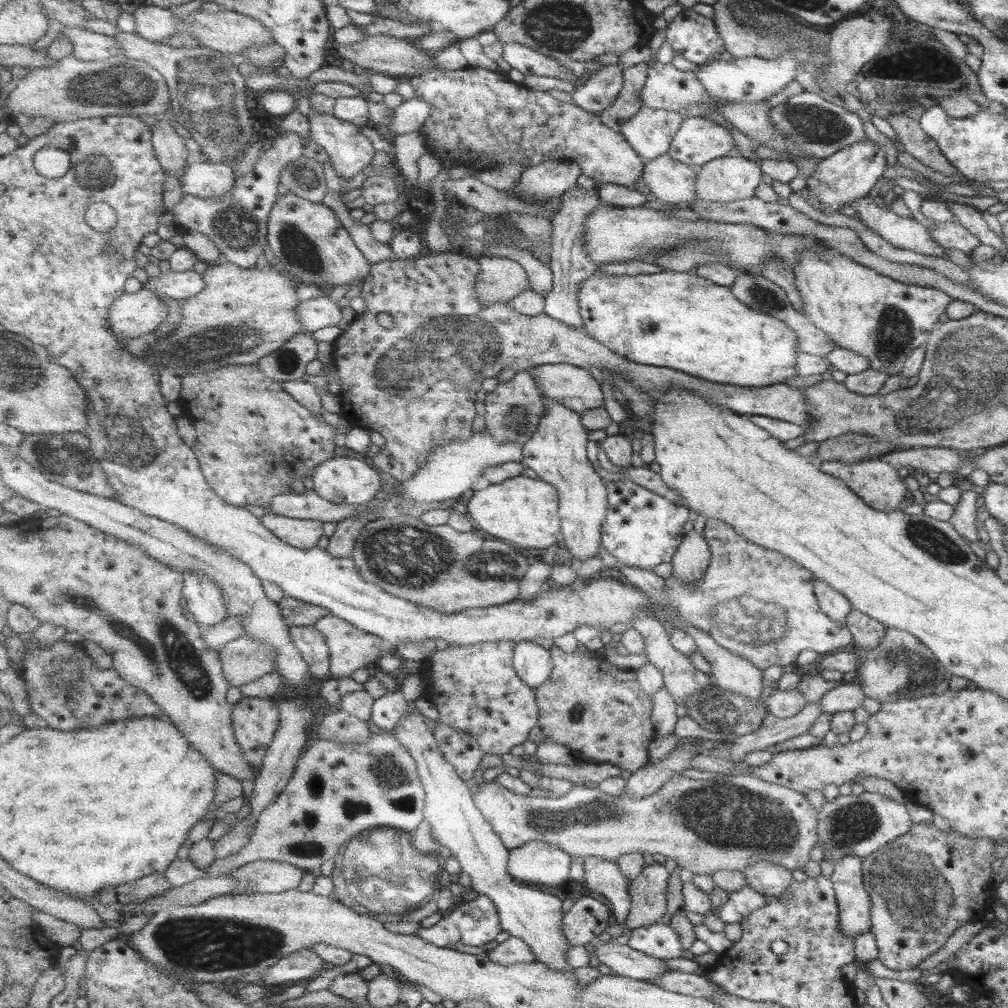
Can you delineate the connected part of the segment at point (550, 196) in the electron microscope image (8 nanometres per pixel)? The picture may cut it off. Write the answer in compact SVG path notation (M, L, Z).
M552 159L527 168L520 178L518 196L528 199L559 200L566 191L578 185L583 170L580 163Z

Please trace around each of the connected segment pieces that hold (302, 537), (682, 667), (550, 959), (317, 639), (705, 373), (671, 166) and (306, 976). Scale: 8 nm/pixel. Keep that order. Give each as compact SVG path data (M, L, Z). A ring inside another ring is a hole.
M267 510L263 516L263 522L281 540L296 548L316 548L318 542L325 536L325 523L320 520L290 518Z
M639 617L633 624L646 639L647 655L652 663L658 665L665 674L666 687L668 687L674 698L679 704L679 715L689 716L689 708L687 707L687 700L689 696L692 696L696 691L706 690L706 688L714 688L714 683L710 680L710 673L706 674L694 667L694 662L689 656L686 656L683 652L680 652L672 642L670 631L664 628L661 617Z
M414 711L405 716L394 735L410 749L411 755L418 761L422 782L427 790L425 820L434 829L434 836L450 850L461 863L462 871L473 881L473 887L482 895L488 895L498 905L506 936L524 938L534 949L537 961L556 971L574 971L568 964L566 950L573 948L564 936L564 902L558 896L534 890L528 884L519 882L510 872L511 848L506 846L494 825L486 818L477 805L475 794L457 771L457 768L442 752L436 733L426 724L425 716Z
M315 625L291 627L293 641L302 651L314 676L322 680L334 677L332 651L326 635Z
M597 270L595 275L585 280L581 286L581 305L583 317L585 320L586 330L596 339L602 341L602 344L617 352L620 356L629 358L630 360L649 364L654 366L665 366L684 370L692 376L698 374L698 377L704 380L714 380L720 384L742 385L742 386L770 386L771 384L782 384L788 378L794 378L797 375L797 352L799 352L799 342L796 333L787 327L781 320L775 319L765 312L756 312L752 310L746 303L743 303L730 287L726 285L716 284L714 281L708 280L686 272L666 270L660 274L639 274L638 276L606 276L603 272Z
M670 153L649 162L645 168L644 180L651 188L658 199L668 204L674 204L678 208L685 209L692 206L695 198L699 198L695 189L697 179L697 168L691 164L686 164L681 160L672 158Z
M304 949L282 959L268 971L264 971L262 984L267 987L286 982L306 982L316 978L324 968L324 964L326 961L316 952L312 952L312 949Z

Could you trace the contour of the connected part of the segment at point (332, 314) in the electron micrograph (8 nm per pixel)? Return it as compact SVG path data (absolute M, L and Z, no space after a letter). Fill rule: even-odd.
M330 291L320 298L302 301L299 313L309 333L328 326L338 326L343 319L342 307L330 296Z

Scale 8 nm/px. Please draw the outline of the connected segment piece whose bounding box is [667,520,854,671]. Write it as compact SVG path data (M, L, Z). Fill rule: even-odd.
M707 520L703 536L711 548L711 559L704 578L694 585L692 591L680 589L683 582L674 574L667 578L670 586L668 601L678 609L679 616L690 618L696 628L707 632L722 648L744 657L762 671L774 665L796 665L802 650L832 654L852 648L854 637L847 625L839 625L819 608L812 584L814 575L810 571L779 552L744 540L730 524L720 520Z

